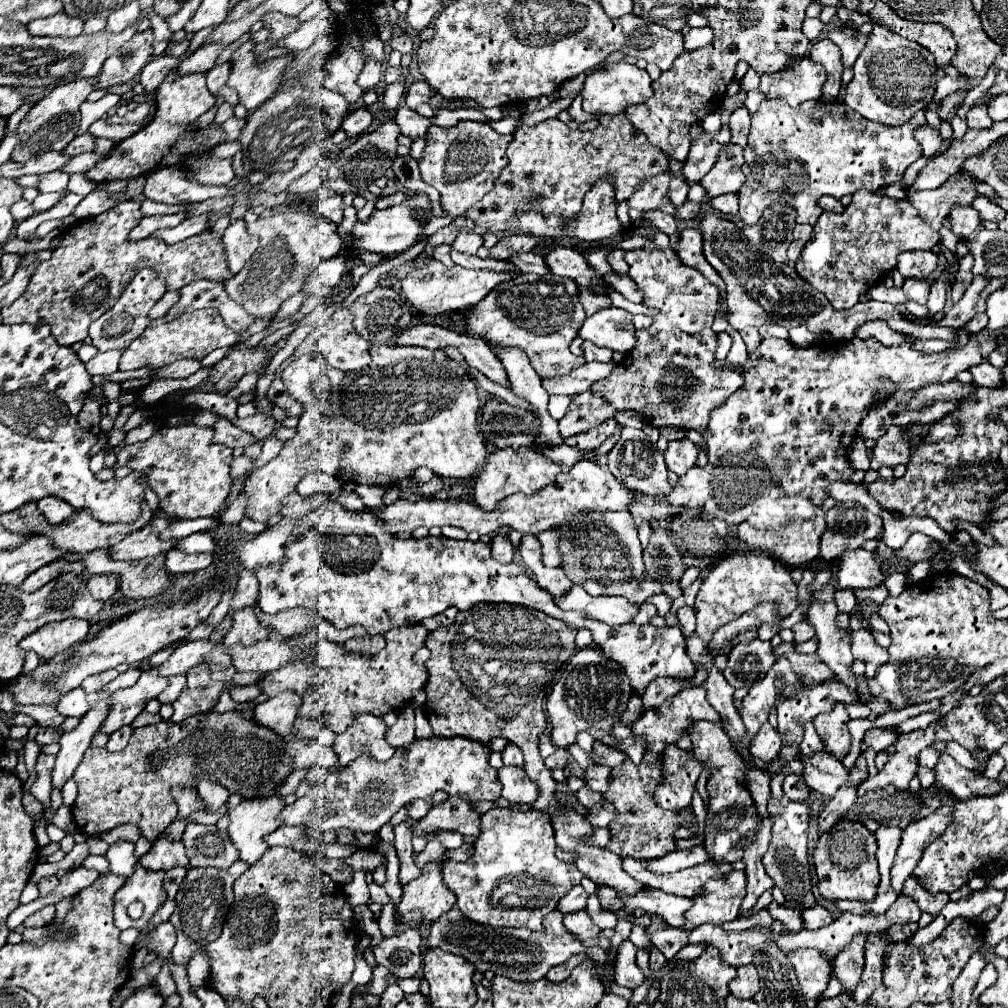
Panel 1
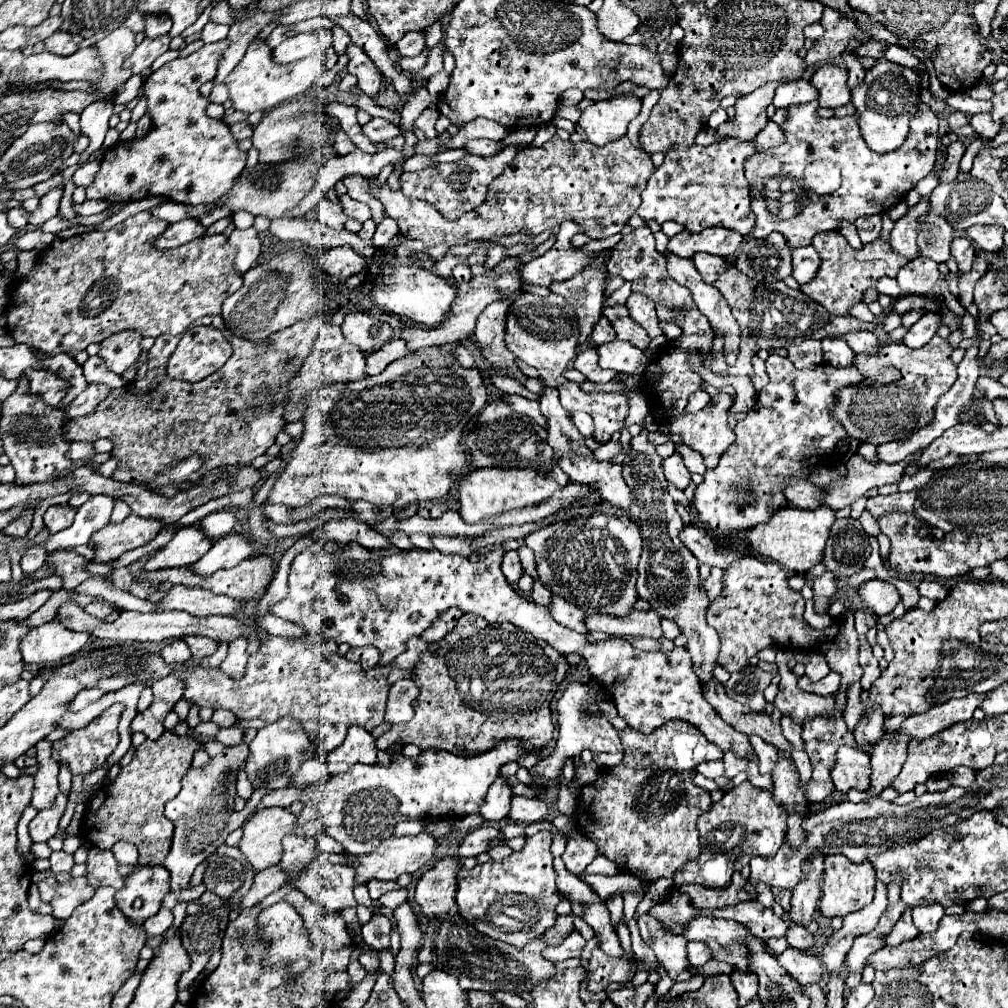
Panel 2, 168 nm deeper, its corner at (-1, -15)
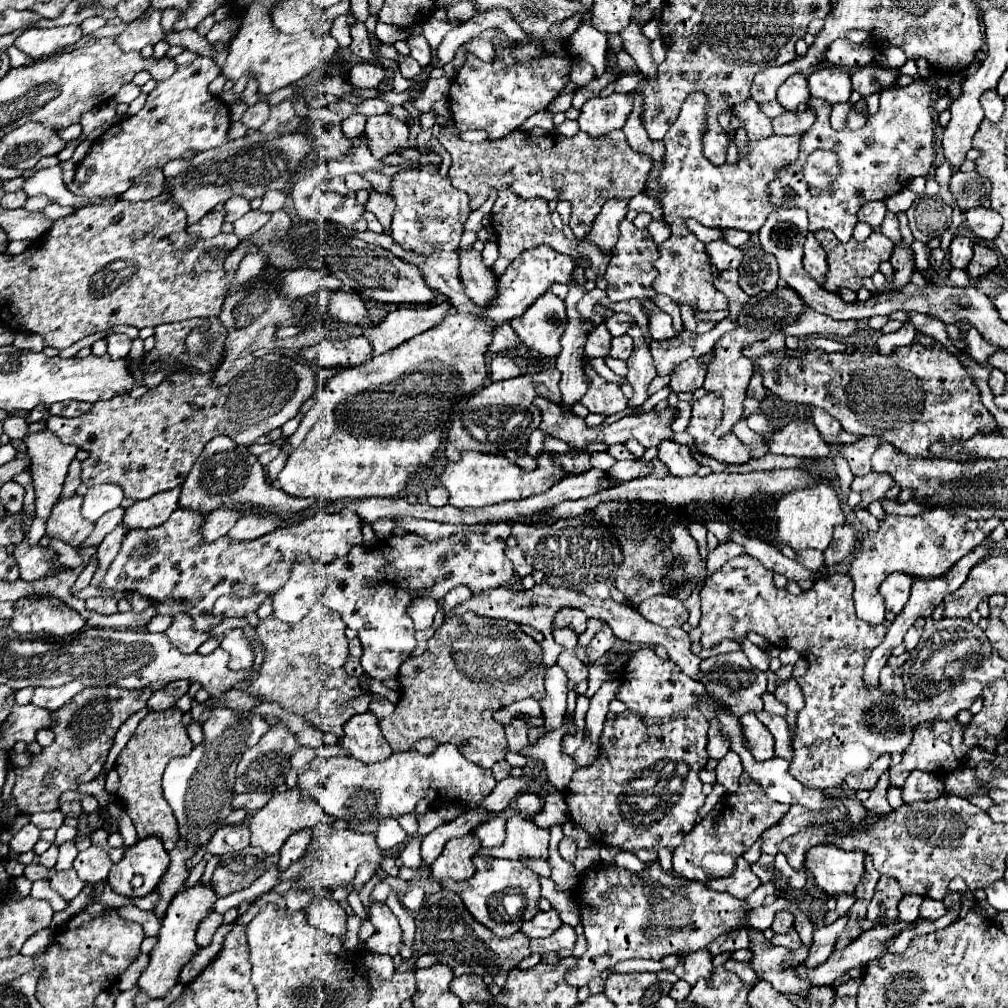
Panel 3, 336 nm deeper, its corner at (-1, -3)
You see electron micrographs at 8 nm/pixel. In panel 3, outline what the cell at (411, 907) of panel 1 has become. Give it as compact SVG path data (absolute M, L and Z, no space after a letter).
M469 833L459 839L451 839L443 853L435 859L431 865L431 881L441 885L443 879L453 879L453 881L465 881L475 873L473 857L481 849L481 841Z

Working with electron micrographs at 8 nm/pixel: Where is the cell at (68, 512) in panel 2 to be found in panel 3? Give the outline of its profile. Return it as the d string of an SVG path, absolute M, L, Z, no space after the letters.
M73 495L55 503L51 517L47 519L47 537L61 539L63 543L69 543L77 549L95 527L93 523L81 517L81 503L81 495Z

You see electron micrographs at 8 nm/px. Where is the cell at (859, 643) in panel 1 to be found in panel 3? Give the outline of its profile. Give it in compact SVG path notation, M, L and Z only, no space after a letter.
M935 507L917 517L897 517L887 515L877 531L867 531L859 539L859 547L853 555L849 575L853 579L853 599L857 617L877 625L883 623L885 607L881 605L879 585L889 573L905 573L917 579L931 579L953 567L963 555L981 545L991 531L999 525L997 517L985 521L973 521L965 515L951 515L947 509Z

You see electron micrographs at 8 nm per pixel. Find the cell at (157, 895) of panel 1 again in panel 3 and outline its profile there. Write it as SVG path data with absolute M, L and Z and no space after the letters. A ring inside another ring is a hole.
M157 837L139 839L135 845L125 847L125 855L109 871L107 883L115 893L125 897L143 897L155 889L169 867L169 855ZM143 875L145 883L139 889L131 887L131 879Z

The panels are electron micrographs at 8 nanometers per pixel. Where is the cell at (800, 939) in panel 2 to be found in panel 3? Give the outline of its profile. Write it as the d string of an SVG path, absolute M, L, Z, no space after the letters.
M777 911L775 919L771 923L771 929L775 933L787 933L789 927L793 927L793 923L795 923L795 915L793 913L789 913L789 911Z

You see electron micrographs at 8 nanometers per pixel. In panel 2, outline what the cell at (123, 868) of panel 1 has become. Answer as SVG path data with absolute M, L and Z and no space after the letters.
M91 847L87 867L87 879L93 887L109 885L113 889L121 889L125 885L125 879L119 875L119 863L111 851Z

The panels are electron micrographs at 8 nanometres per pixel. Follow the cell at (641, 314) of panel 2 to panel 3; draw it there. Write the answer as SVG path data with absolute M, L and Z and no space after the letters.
M643 299L643 305L651 311L649 313L649 331L651 331L651 337L655 341L669 341L669 339L675 339L679 333L673 329L673 323L671 323L671 315L663 313L659 307L655 307L651 303L651 299Z

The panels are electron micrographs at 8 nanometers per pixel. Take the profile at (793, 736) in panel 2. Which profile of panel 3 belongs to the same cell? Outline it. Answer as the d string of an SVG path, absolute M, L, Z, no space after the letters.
M795 679L777 685L775 697L779 701L783 701L789 711L799 711L803 707L803 695L801 695L801 689L799 689L799 685L797 685Z

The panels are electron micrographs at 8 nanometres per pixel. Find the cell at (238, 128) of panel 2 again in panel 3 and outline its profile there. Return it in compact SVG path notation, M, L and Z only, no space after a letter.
M259 101L257 105L253 105L253 107L247 109L247 113L243 115L241 123L247 129L259 129L265 123L267 117L269 117L269 105L267 105L267 101Z

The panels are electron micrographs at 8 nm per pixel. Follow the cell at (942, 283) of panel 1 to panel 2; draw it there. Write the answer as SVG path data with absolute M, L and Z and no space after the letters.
M923 315L909 329L909 333L903 337L903 343L909 345L909 347L913 347L913 349L919 349L921 345L929 343L929 339L937 333L937 329L941 327L941 321L943 321L941 315Z

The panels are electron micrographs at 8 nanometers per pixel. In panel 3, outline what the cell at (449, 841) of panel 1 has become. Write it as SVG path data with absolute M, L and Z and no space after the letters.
M499 815L491 817L489 821L475 827L473 833L481 839L481 843L485 847L499 847L505 841L505 819L499 817Z

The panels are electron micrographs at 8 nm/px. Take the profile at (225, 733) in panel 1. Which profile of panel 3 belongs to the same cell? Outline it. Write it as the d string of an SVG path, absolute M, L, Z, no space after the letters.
M169 707L165 711L149 711L147 717L139 723L135 735L129 739L125 749L119 753L119 791L115 795L119 807L133 819L137 835L141 839L155 835L163 841L165 849L171 851L177 843L177 821L173 815L173 809L169 803L165 803L165 797L161 795L161 775L167 767L167 763L177 755L189 755L193 749L193 743L181 723L181 709Z

